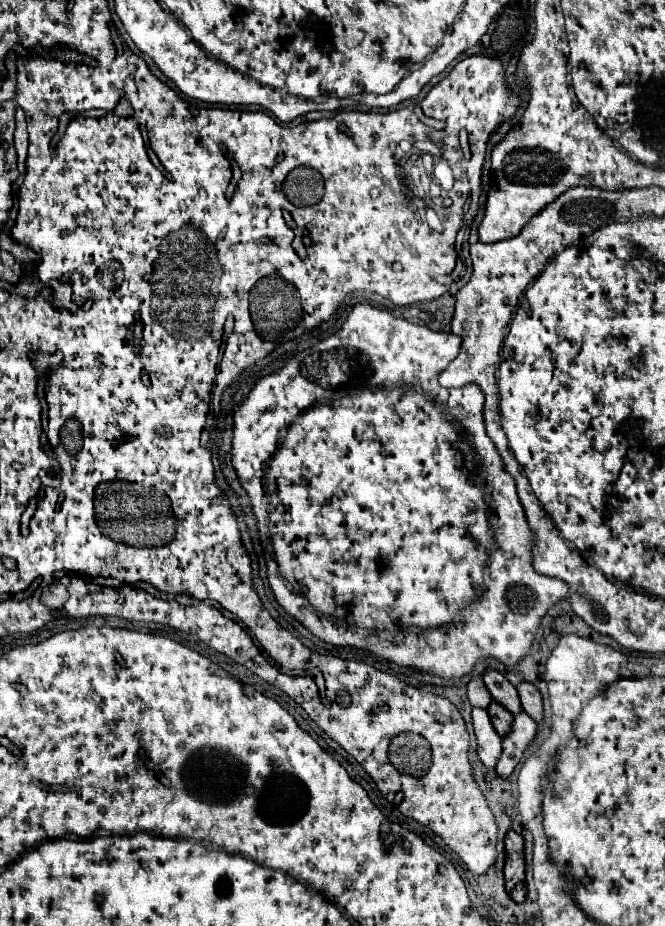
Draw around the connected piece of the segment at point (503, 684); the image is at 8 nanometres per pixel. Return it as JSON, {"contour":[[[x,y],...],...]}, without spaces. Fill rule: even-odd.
{"contour":[[[487,670],[483,674],[483,680],[485,680],[485,684],[497,704],[505,706],[513,714],[519,714],[523,710],[519,704],[519,694],[517,694],[515,686],[511,686],[503,674],[499,674],[495,670]]]}

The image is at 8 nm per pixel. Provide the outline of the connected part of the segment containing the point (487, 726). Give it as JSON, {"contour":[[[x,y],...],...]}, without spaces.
{"contour":[[[473,708],[473,726],[475,726],[475,736],[479,744],[479,758],[487,768],[495,768],[499,756],[501,756],[501,736],[495,732],[487,710],[483,708]]]}

